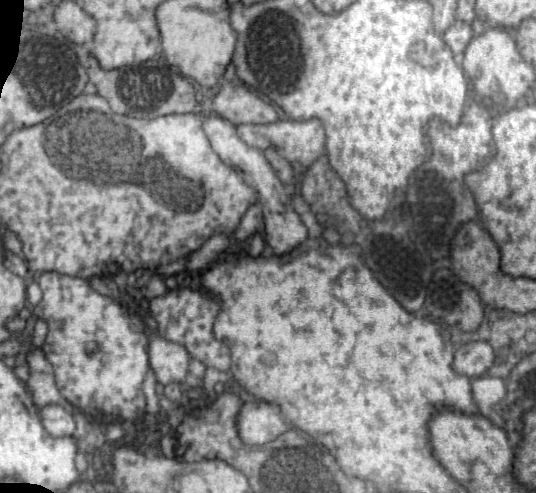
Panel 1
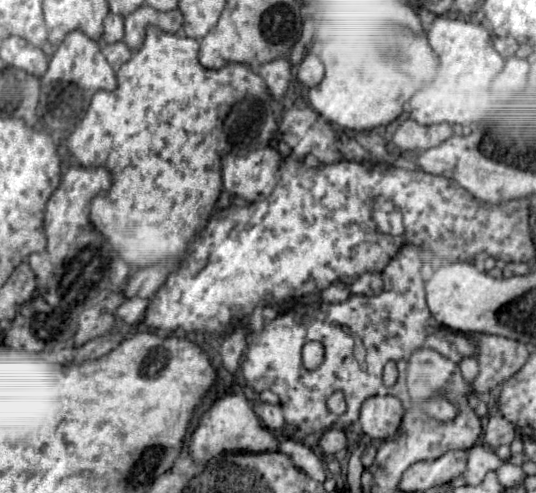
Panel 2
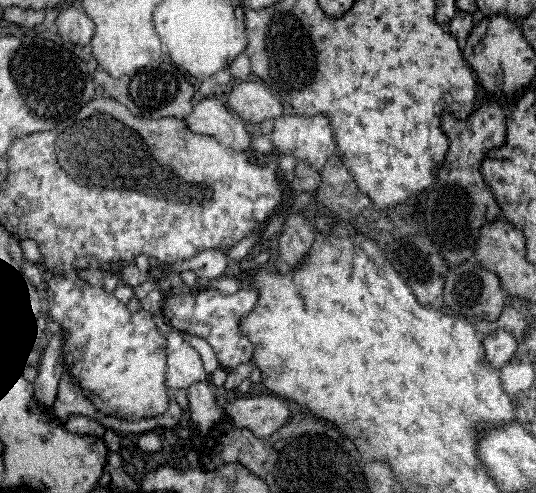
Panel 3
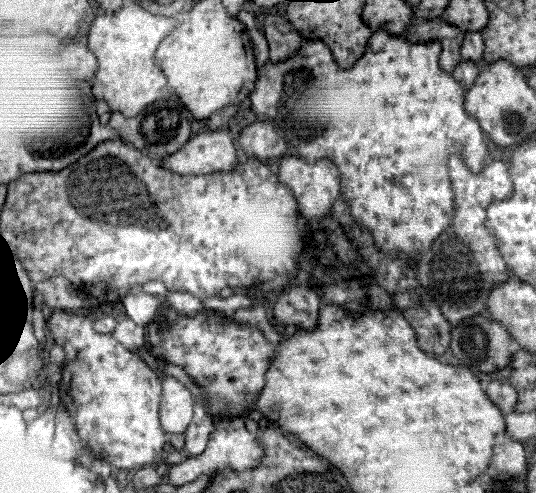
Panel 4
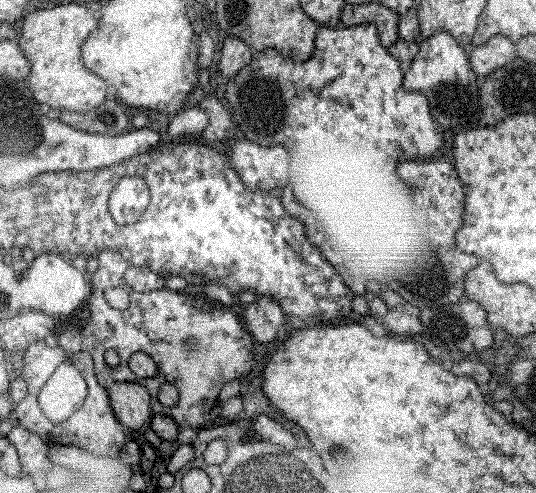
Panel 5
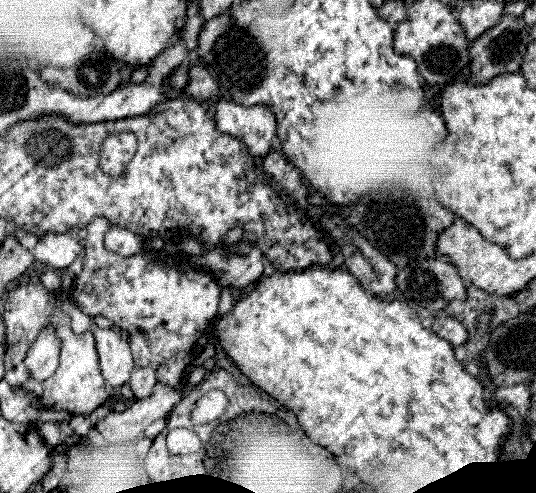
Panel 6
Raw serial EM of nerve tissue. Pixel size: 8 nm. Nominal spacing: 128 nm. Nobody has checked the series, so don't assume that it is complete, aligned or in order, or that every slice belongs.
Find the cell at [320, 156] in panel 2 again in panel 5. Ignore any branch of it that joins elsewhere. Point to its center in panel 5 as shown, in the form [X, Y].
[221, 126]

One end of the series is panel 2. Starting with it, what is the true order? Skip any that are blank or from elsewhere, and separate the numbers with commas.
2, 5, 6, 4, 3, 1

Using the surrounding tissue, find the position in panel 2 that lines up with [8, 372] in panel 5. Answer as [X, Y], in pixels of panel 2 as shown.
[496, 387]

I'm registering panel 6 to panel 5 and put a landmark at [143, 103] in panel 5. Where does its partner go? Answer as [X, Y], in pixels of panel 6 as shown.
[128, 63]

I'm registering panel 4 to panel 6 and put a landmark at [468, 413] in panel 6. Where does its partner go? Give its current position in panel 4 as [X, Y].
[522, 480]

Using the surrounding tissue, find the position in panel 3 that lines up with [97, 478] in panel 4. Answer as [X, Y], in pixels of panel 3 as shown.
[102, 445]

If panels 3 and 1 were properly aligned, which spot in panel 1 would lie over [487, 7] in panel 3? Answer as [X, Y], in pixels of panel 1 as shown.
[482, 21]

